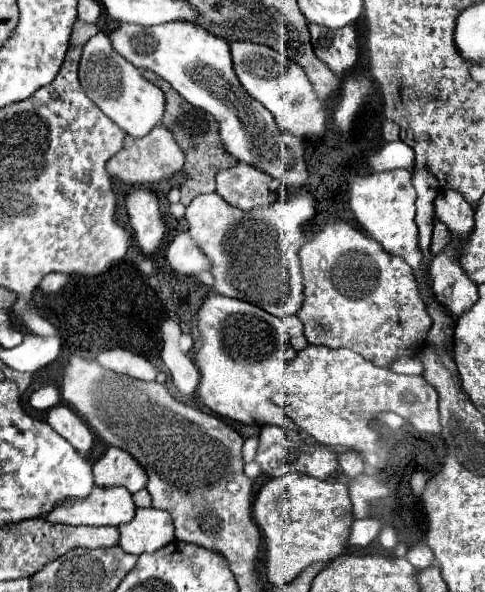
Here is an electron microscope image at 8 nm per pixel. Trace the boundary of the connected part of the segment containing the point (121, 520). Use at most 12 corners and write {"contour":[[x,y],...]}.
{"contour":[[94,486],[48,518],[72,526],[120,526],[134,518],[122,486]]}

